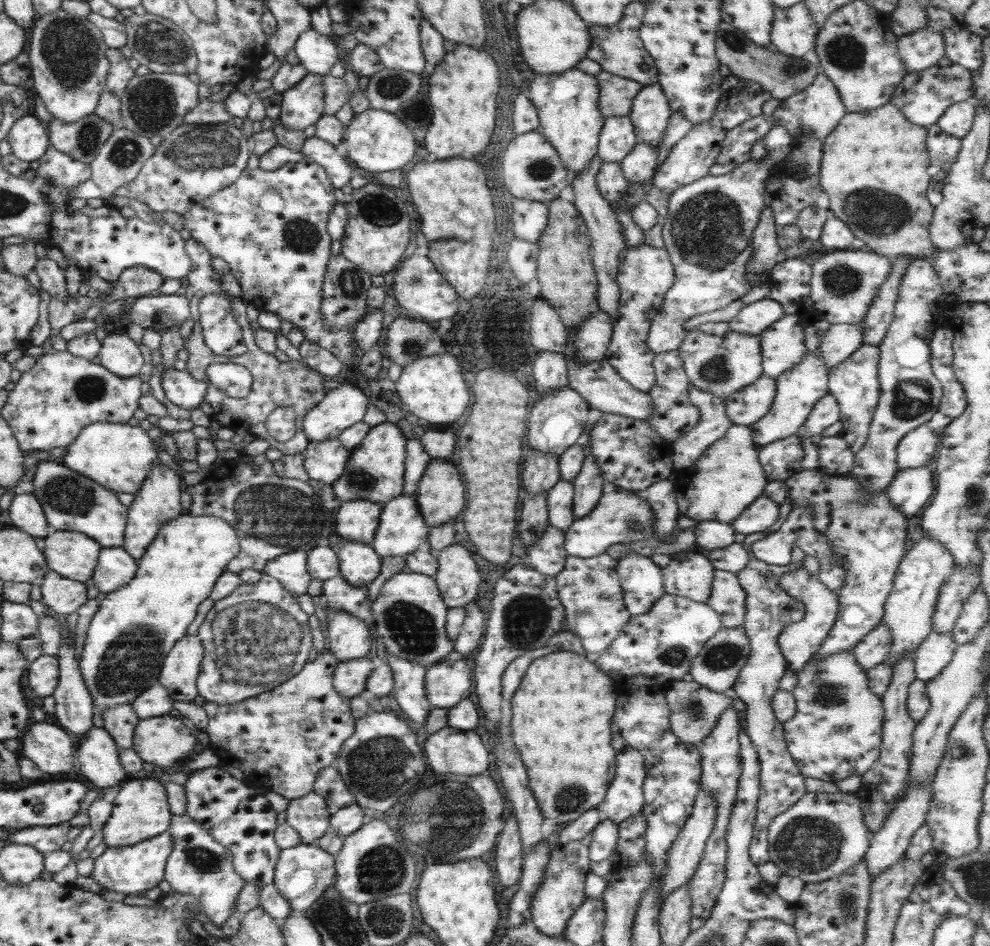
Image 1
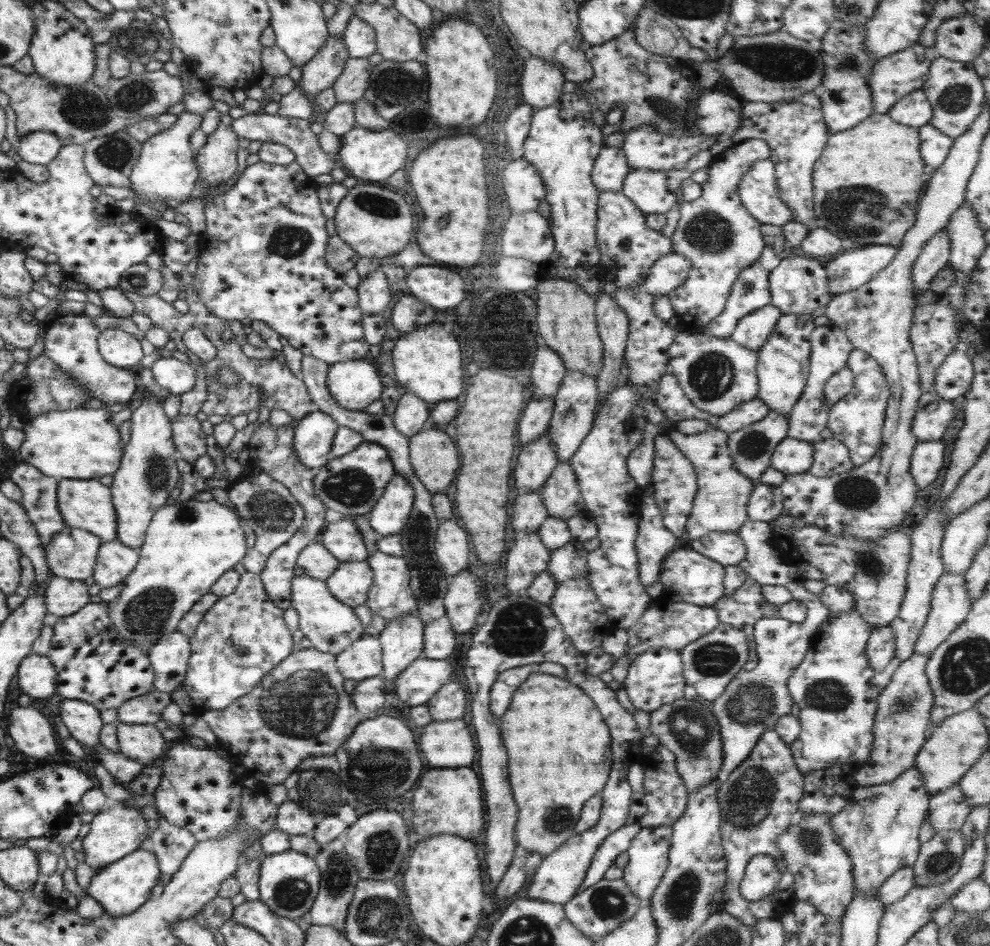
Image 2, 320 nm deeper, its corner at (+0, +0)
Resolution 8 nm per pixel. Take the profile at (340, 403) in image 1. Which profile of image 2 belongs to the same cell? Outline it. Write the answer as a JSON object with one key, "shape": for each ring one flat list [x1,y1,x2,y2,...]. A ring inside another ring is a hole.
{"shape":[[363,359,328,365,326,387,342,409,363,411,380,397,381,385,376,368]]}

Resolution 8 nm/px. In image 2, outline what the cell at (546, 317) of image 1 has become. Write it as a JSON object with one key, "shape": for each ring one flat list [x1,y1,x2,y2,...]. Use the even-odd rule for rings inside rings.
{"shape":[[543,343,537,348,534,361,531,364,530,384,533,398,544,398,544,396,554,396,566,368,553,349]]}

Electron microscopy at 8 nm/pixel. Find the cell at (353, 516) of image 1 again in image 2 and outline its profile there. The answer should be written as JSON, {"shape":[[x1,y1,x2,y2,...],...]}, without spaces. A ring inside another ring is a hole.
{"shape":[[345,516,333,524,325,524,320,534,321,545,339,563,366,560,368,550,351,517]]}

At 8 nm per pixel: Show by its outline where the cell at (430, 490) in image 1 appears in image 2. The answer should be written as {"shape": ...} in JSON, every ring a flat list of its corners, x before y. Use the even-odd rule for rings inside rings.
{"shape":[[431,423,413,433,407,442,408,460,419,483,430,495,444,494,459,468,453,442,441,427]]}

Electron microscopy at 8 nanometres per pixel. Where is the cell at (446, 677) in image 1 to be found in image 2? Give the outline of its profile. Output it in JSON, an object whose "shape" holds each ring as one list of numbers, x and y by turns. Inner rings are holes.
{"shape":[[417,657,390,683,397,698,407,706,424,705,445,681,449,681,451,666,443,660]]}

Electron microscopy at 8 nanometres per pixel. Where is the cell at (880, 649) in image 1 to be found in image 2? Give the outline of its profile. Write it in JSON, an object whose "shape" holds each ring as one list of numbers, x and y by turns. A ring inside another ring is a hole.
{"shape":[[789,515,776,516,771,522,771,539,773,544,780,552,780,558,785,560,785,564,793,567,799,573,803,580,821,580,829,586,842,586,848,592,851,592,853,601,855,601,855,611,859,618,870,624,870,628,888,626,888,624,897,617,900,604,905,592,906,570,910,555,910,539,905,532,889,530,885,536,881,536,875,542,861,542,857,538,847,538,847,536,835,536,827,530,815,528,803,524,801,519]]}

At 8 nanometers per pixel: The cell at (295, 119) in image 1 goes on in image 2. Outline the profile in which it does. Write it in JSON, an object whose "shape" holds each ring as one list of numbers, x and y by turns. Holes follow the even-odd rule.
{"shape":[[328,36,325,44,317,50,317,54,301,66,301,78,297,85,302,88,302,93,311,107,316,94,324,88,329,88,341,74,347,58,342,39]]}

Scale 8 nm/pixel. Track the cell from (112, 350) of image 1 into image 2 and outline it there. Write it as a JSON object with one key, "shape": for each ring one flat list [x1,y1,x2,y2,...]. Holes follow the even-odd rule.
{"shape":[[115,328,102,330,96,336,101,358,108,365,122,369,140,364,143,354,139,341,132,334]]}

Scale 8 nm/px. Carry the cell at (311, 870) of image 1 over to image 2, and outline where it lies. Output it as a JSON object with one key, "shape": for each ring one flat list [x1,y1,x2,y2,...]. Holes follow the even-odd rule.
{"shape":[[291,849,267,854,258,866,258,900,277,916,289,920,306,917,318,891,320,874,312,857]]}

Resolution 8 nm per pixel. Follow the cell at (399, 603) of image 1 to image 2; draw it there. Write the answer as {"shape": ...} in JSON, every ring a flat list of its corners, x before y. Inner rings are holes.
{"shape":[[373,551,365,561,372,572,365,607,386,622,403,615,416,616,417,607,409,588,409,575,402,557]]}

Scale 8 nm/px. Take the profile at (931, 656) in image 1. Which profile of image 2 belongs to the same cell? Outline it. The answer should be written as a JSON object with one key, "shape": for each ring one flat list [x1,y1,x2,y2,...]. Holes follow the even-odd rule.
{"shape":[[944,571,933,585,929,614,919,629,914,652,928,657,965,620,970,607,964,575]]}

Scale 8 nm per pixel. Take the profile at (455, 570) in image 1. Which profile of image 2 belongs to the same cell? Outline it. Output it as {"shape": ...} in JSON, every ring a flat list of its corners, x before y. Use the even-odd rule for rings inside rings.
{"shape":[[454,519,438,522,435,534,434,553,442,571,448,576,456,575,467,568,467,536,453,522]]}

